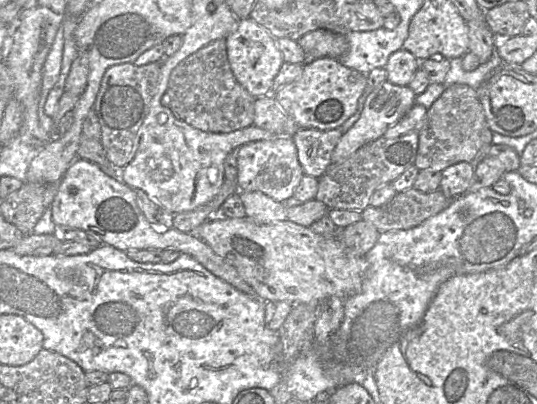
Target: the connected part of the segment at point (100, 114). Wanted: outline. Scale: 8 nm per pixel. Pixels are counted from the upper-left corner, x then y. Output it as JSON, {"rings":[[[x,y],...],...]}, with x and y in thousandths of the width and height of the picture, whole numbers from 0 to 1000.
{"rings":[[[227,156],[203,166],[188,198],[173,270],[186,307],[186,351],[201,399],[231,413],[255,369],[255,332],[272,290],[296,198],[298,156],[253,163]]]}

